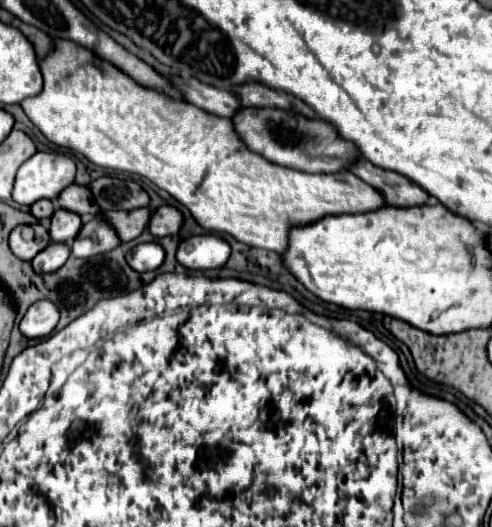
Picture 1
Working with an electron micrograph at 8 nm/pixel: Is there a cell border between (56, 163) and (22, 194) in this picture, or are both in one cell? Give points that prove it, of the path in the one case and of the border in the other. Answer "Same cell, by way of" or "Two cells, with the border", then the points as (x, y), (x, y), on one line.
Same cell, by way of (54, 183)

